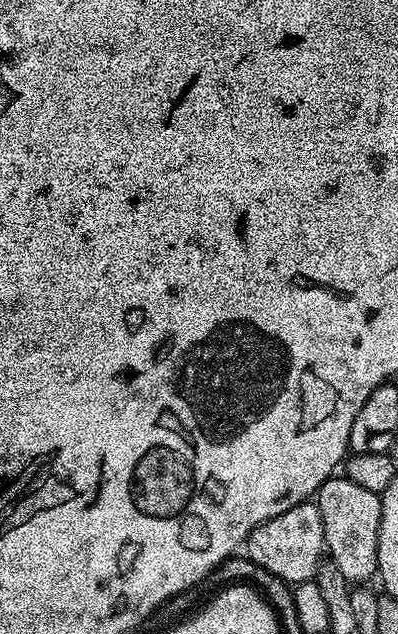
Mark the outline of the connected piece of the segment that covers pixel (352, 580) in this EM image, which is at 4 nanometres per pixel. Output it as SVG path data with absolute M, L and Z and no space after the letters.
M333 477L328 479L316 492L314 501L322 513L322 529L324 530L324 545L331 562L338 565L338 573L346 577L349 584L364 585L369 582L368 578L377 574L376 562L378 561L378 529L382 521L382 505L380 495L370 492L361 485L347 477Z

